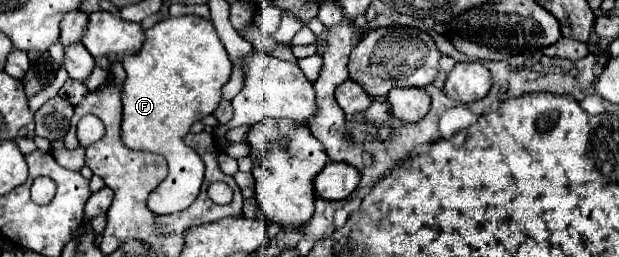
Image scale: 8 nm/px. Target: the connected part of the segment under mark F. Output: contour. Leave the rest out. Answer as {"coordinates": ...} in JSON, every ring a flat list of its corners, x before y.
{"coordinates":[[178,16,166,18,146,30,146,42,137,53,127,52,124,56,126,80,122,90,122,140,126,148,146,150,162,154,168,160,170,172,159,186,150,194,147,207,156,214,172,214,188,208,202,186,204,178,204,162,192,148,184,144,184,136,190,132,190,126,204,116,212,114,220,104,220,90,230,80,232,62,228,58,226,48,222,46,214,26,210,20,200,16]]}

